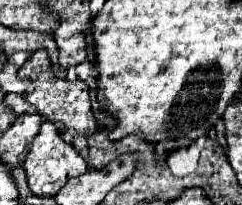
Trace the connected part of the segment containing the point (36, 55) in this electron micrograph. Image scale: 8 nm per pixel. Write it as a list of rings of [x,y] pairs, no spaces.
[[[38,49],[30,55],[30,59],[24,63],[24,67],[20,69],[20,77],[30,77],[32,85],[26,91],[26,99],[38,109],[40,115],[44,115],[48,121],[54,121],[58,125],[58,131],[62,133],[62,137],[68,141],[68,137],[80,135],[80,133],[90,133],[96,129],[96,117],[92,113],[90,107],[90,89],[86,85],[86,81],[68,81],[68,79],[58,79],[52,75],[52,63],[48,59],[46,49]]]

